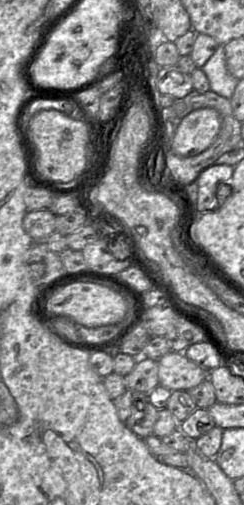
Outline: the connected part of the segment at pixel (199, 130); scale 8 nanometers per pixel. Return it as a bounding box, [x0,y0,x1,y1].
[172,110,221,157]

